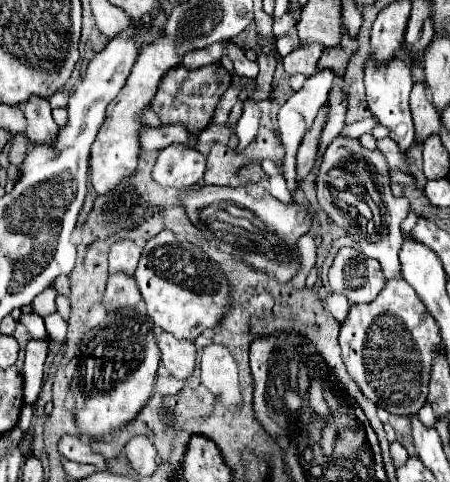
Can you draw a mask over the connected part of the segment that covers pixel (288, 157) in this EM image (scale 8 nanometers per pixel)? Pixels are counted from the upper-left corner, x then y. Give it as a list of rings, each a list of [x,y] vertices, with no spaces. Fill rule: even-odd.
[[[321,71],[321,73],[315,73],[311,75],[303,89],[299,89],[297,93],[293,93],[285,103],[283,107],[279,109],[277,113],[277,133],[279,133],[279,139],[281,139],[281,145],[285,147],[285,159],[281,163],[281,171],[283,171],[283,177],[287,179],[287,187],[293,191],[295,189],[295,155],[297,155],[297,149],[301,145],[301,139],[305,137],[305,133],[311,129],[317,113],[325,107],[327,103],[327,93],[331,91],[333,87],[333,81],[335,81],[335,75],[331,71]]]

